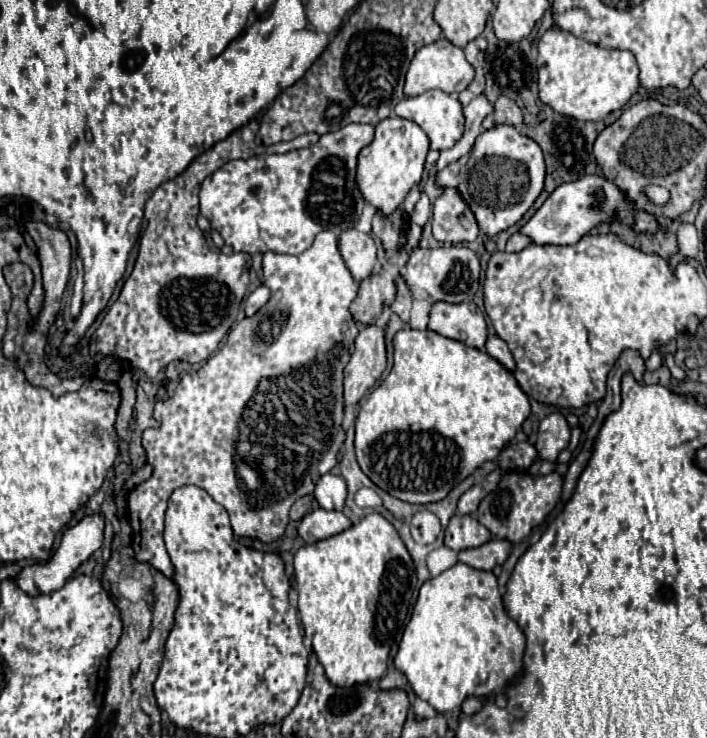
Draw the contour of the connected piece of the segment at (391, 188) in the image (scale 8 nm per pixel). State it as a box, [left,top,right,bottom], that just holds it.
[357,116,429,214]

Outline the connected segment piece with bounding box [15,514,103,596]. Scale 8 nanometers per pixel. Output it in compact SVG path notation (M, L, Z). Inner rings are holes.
M101 514L87 516L87 518L83 518L77 526L69 528L69 530L63 534L61 546L57 548L57 552L51 556L51 560L49 560L47 564L31 564L31 566L25 566L25 568L15 576L15 584L17 584L25 594L31 594L31 596L55 592L55 590L59 590L59 588L67 582L67 578L79 568L79 564L85 562L101 544L103 544L103 516L101 516Z

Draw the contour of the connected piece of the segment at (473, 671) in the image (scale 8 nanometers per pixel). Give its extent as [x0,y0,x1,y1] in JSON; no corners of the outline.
[395,562,525,720]

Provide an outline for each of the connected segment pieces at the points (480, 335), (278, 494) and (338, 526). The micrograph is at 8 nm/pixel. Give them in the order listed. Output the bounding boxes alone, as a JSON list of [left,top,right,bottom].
[[429,302,487,350],[127,232,359,578],[299,508,353,544]]

